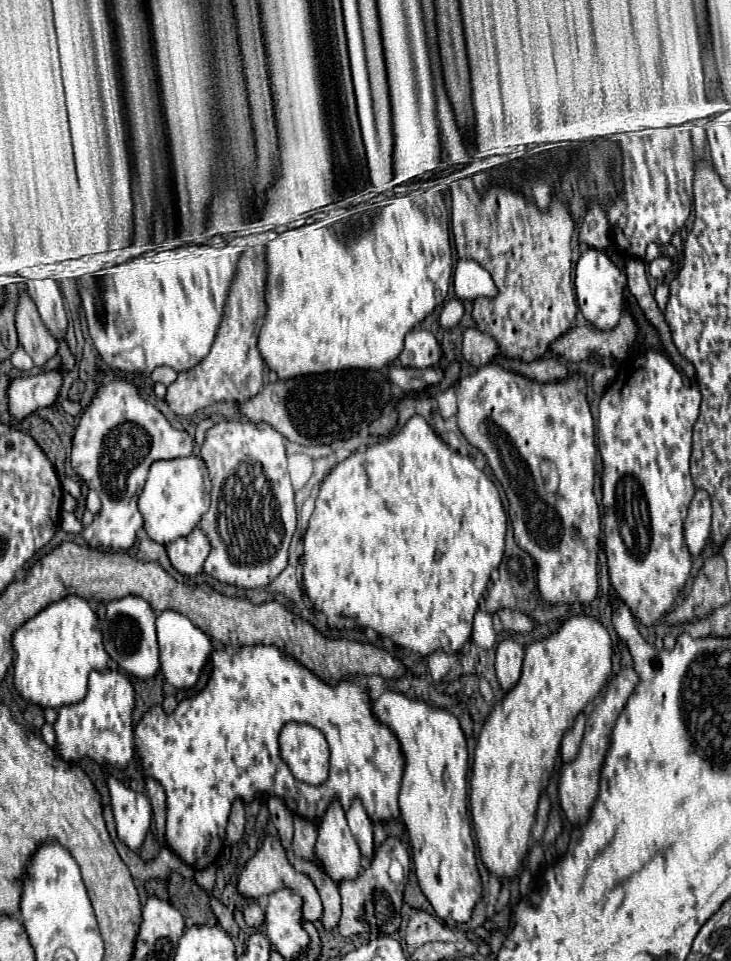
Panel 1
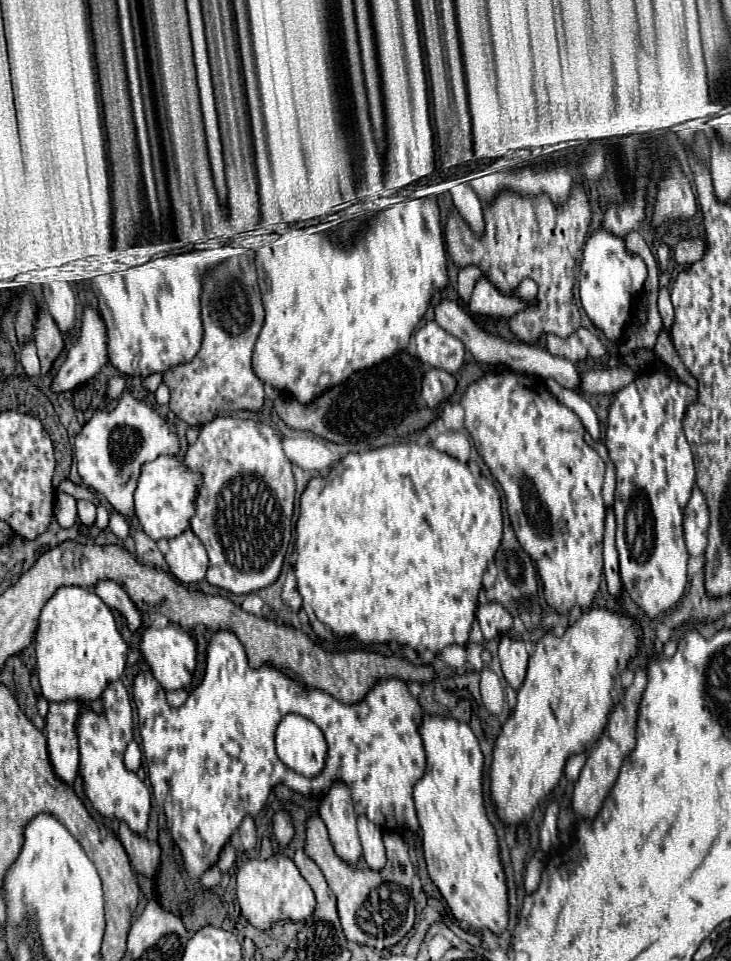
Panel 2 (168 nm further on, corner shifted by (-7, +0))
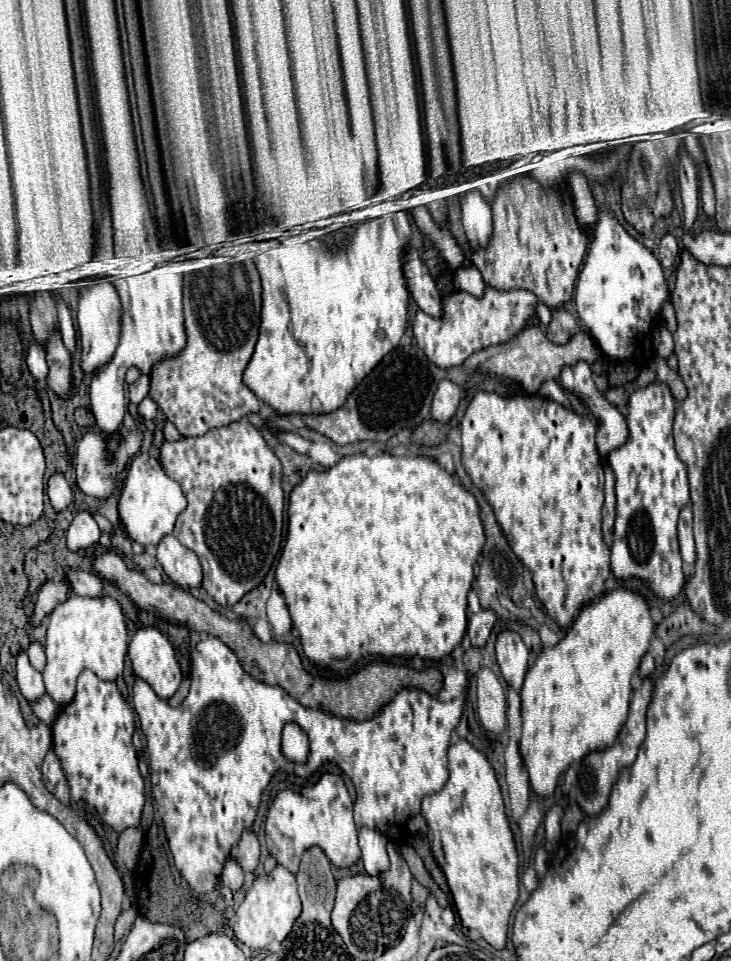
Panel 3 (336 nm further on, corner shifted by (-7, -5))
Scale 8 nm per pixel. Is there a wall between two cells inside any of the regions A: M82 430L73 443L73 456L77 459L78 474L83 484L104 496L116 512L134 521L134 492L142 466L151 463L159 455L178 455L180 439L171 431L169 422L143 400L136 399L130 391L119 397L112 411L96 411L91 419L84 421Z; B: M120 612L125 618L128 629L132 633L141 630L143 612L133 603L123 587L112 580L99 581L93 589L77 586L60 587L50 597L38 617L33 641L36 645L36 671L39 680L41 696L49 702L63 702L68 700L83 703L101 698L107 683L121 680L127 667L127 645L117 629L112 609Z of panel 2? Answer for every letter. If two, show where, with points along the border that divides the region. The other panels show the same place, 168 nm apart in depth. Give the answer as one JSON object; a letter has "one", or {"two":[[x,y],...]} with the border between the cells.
{"A":"one","B":{"two":[[92,590],[101,599],[111,609]]}}

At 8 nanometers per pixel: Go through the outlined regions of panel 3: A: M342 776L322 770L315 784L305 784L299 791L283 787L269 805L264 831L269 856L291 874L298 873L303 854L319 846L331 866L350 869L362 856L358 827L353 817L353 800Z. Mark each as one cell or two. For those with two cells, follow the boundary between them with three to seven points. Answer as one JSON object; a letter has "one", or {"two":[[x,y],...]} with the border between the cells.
{"A":"one"}

